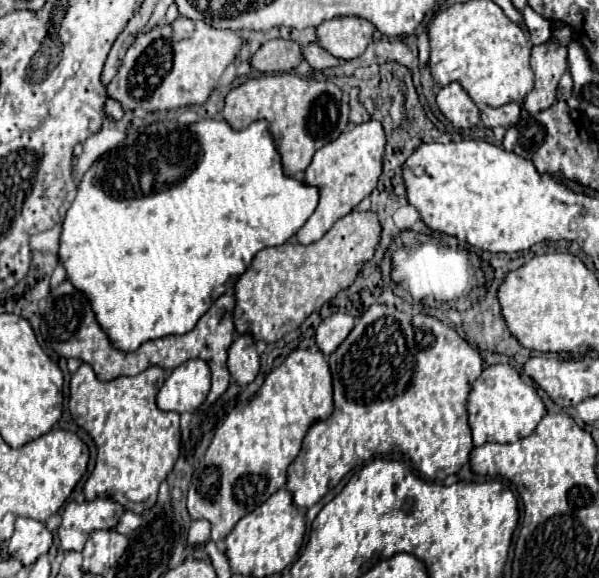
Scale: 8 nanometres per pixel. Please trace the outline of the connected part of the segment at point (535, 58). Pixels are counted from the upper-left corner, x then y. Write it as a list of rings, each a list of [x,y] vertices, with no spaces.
[[[561,27],[553,33],[551,41],[543,45],[535,45],[531,51],[531,69],[535,73],[535,87],[525,97],[525,109],[535,115],[553,105],[557,83],[561,75],[567,71],[567,45],[571,41],[571,29]]]

